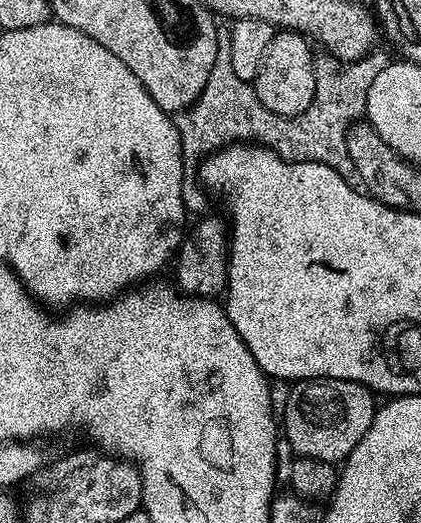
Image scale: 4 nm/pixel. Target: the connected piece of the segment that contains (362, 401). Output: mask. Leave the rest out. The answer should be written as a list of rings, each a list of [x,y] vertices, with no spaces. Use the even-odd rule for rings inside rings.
[[[328,377],[297,381],[291,386],[289,403],[281,414],[281,433],[287,436],[295,457],[342,463],[369,431],[376,408],[376,394],[356,381]]]

